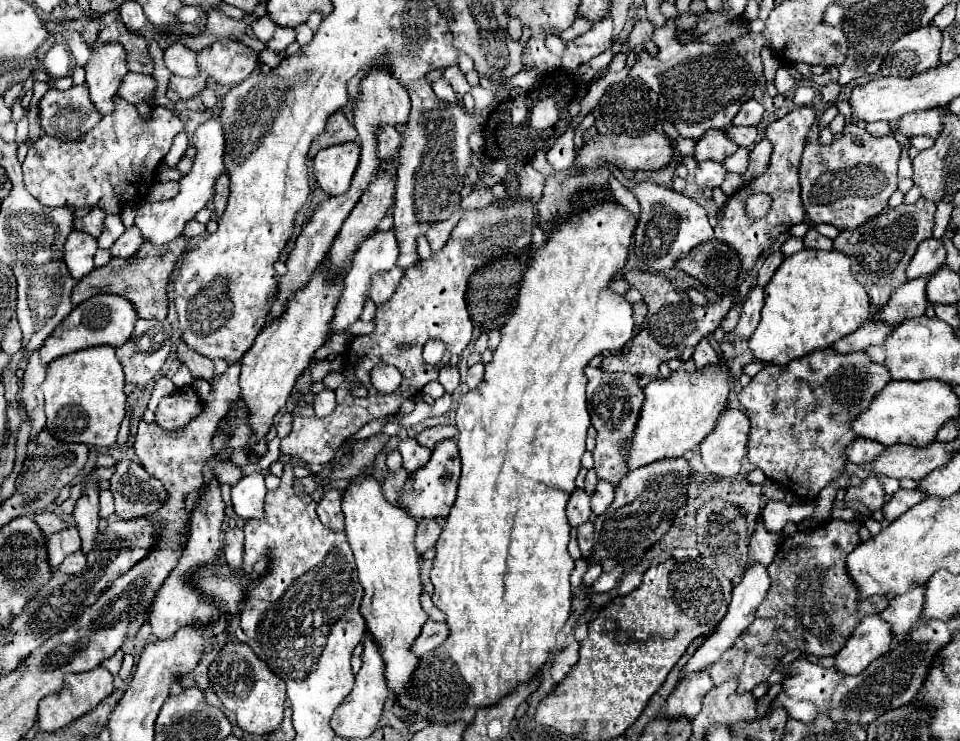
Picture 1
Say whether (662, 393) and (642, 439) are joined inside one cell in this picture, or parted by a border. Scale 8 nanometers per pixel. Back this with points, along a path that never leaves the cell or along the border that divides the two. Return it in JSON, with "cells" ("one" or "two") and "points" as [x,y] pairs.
{"cells":"one","points":[[647,428]]}

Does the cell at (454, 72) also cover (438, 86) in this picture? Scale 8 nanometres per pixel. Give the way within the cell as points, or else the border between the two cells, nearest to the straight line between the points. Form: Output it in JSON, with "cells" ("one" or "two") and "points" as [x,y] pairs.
{"cells":"two","points":[[443,76],[452,86],[459,102]]}

